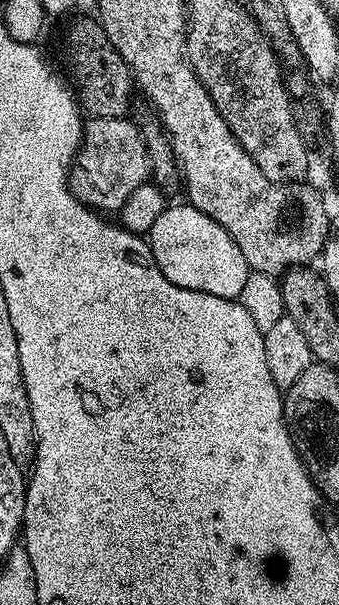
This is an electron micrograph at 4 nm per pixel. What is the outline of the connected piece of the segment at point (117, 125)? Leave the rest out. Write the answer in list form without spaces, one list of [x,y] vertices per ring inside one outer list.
[[[88,118],[83,128],[83,142],[69,168],[71,191],[82,203],[100,213],[118,212],[129,201],[129,193],[148,182],[152,174],[144,132],[139,132],[131,122],[130,118]]]

